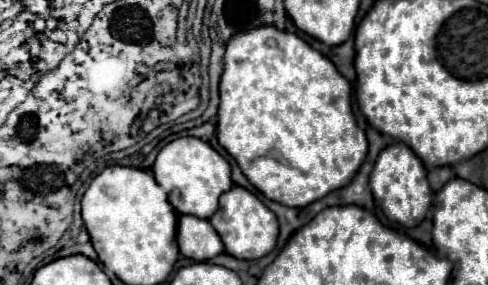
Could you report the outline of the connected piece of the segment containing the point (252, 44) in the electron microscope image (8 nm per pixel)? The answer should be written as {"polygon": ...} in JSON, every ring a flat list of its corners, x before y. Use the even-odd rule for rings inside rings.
{"polygon":[[261,25,261,27,249,29,249,31,235,33,227,41,227,47,225,47,223,75,221,75,221,83,219,83,219,95,221,95,219,113,217,113,217,139,219,139,219,145,227,149,227,153,237,161,237,165,245,173,245,177,267,199,273,199,273,201,283,203,287,207,305,207,305,205,309,205,309,203,325,197,327,193,345,187,355,177,357,169,361,167,361,163,367,157,367,139,365,139,365,133,361,137,361,129,357,127,355,117,353,117,353,111,351,111,351,85,349,85,349,81,335,69,335,65,327,57,323,57,319,51,311,49,295,33,277,31,277,27,273,27,273,25]]}

